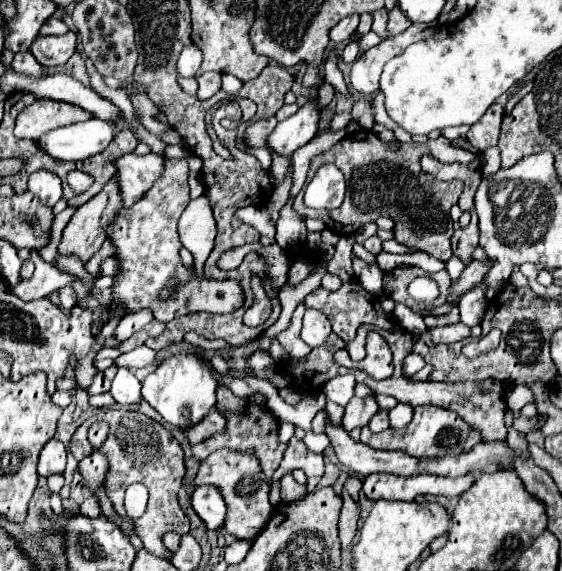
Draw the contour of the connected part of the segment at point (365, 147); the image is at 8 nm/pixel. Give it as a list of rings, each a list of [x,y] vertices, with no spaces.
[[[357,130],[353,134],[347,134],[331,150],[319,154],[311,162],[311,170],[315,170],[317,164],[335,164],[343,172],[347,180],[345,202],[341,204],[339,210],[315,212],[313,216],[323,218],[327,228],[335,230],[337,234],[353,234],[361,224],[373,222],[379,216],[389,216],[395,222],[393,234],[399,244],[405,244],[409,248],[415,248],[437,260],[447,262],[453,256],[449,242],[453,234],[453,220],[449,216],[449,210],[453,204],[457,204],[463,192],[463,182],[457,180],[441,182],[421,172],[419,166],[421,156],[425,154],[435,156],[439,152],[437,142],[441,142],[441,160],[455,162],[455,152],[457,152],[457,162],[471,162],[475,156],[479,156],[471,148],[471,144],[467,144],[467,140],[451,142],[439,136],[437,140],[427,140],[423,144],[419,142],[401,144],[397,152],[391,152],[371,130]]]

